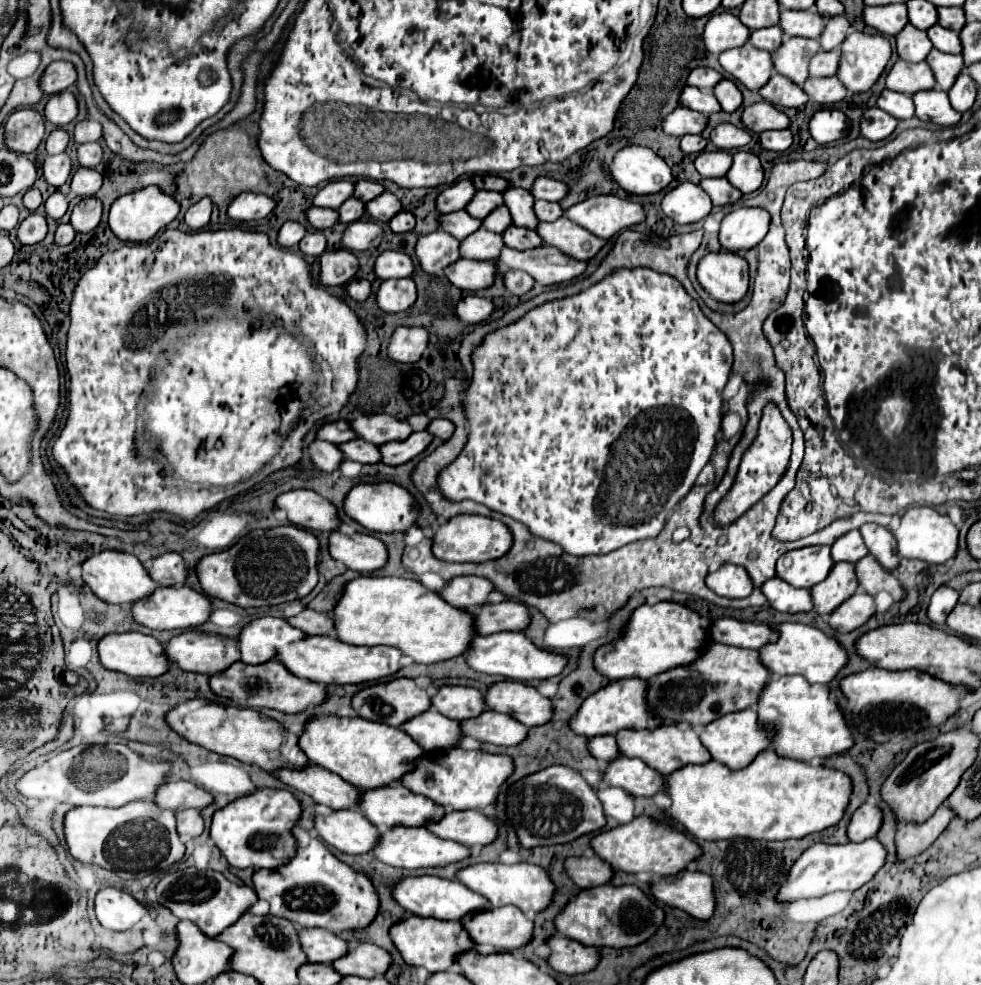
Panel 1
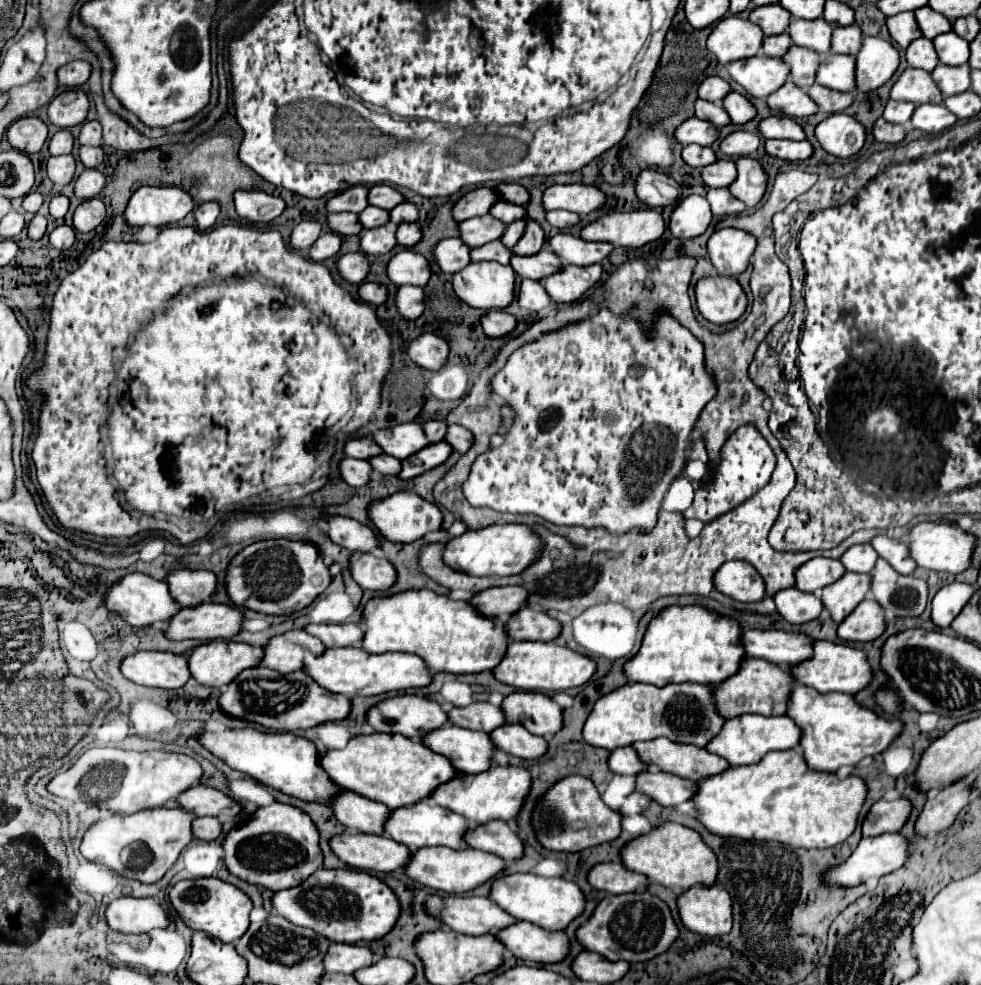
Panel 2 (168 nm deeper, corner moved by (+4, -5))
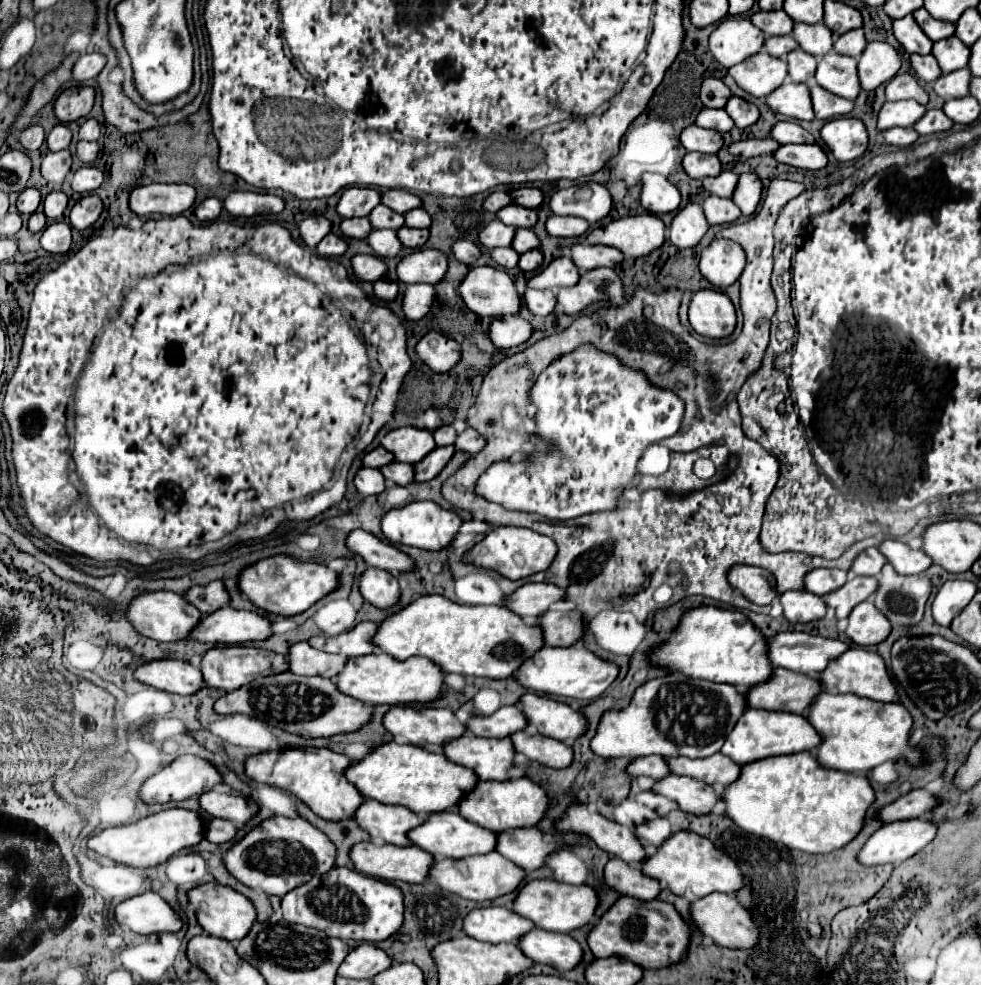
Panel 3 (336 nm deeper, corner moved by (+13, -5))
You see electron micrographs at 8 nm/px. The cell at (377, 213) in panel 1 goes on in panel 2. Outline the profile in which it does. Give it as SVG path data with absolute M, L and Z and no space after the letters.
M402 203L390 211L390 223L412 223L418 221L418 207L414 203Z

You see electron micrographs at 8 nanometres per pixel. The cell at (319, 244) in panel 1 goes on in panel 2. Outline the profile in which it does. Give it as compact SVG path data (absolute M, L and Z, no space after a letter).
M324 233L324 235L312 245L312 249L310 249L308 255L310 255L314 261L324 261L324 259L328 259L328 257L334 257L334 255L340 251L340 247L342 247L340 235L336 235L336 233Z

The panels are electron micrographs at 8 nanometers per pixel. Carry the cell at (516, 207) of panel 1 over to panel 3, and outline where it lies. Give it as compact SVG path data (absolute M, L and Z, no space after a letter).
M531 249L519 255L519 269L521 271L533 271L535 267L539 267L543 261L543 255L539 249Z

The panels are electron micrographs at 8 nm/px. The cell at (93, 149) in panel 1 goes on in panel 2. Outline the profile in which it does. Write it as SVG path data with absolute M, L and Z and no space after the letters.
M82 145L80 147L80 161L84 163L84 167L98 167L102 163L102 157L104 157L104 151L102 147L92 147L92 145Z

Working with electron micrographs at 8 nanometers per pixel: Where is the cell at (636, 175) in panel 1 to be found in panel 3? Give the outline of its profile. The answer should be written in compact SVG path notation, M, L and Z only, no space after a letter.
M643 173L641 177L641 205L651 213L667 213L675 211L681 203L679 189L669 183L663 175Z

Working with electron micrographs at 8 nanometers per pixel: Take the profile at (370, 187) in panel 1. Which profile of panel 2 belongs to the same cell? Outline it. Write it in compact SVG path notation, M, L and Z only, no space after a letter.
M376 185L376 187L370 189L368 201L370 201L370 205L376 205L376 207L380 207L380 209L390 211L392 207L404 203L406 199L404 199L404 195L402 195L400 191L396 191L396 189L390 187L390 185Z

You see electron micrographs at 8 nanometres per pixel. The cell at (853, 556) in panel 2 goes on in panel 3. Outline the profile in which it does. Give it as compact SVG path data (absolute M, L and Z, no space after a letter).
M869 547L855 557L851 571L855 575L879 575L883 563L887 563L887 559L875 547Z

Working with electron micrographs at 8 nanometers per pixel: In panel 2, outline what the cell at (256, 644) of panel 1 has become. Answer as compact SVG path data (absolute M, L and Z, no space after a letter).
M288 631L286 635L270 639L264 647L262 665L280 673L302 671L306 667L306 659L322 655L324 649L326 647L320 639L308 635L306 631Z

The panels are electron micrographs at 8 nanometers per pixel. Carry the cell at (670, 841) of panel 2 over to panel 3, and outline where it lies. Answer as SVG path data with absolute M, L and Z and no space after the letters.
M679 831L663 841L653 855L641 861L641 871L643 875L657 879L661 887L667 887L675 895L685 895L691 901L707 897L715 891L733 895L737 887L743 885L743 875L737 863L731 857L723 855L719 849L715 849L709 839L691 831Z

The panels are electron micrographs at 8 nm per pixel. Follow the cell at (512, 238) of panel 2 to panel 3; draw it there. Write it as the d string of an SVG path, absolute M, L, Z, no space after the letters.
M519 227L513 235L513 243L511 247L517 251L517 253L523 253L523 251L529 251L531 247L539 247L539 239L537 235L531 231L531 229L525 229L525 227Z

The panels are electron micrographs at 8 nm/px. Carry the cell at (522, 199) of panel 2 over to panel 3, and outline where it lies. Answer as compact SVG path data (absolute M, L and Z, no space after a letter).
M519 187L519 189L511 189L509 197L513 199L515 205L527 207L527 209L535 209L541 205L543 201L543 193L539 189L529 189L529 187Z

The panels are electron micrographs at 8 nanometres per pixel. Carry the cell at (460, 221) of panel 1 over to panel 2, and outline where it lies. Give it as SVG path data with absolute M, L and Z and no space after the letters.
M492 215L472 217L460 223L460 239L470 247L482 247L482 243L490 243L504 235L504 225Z

